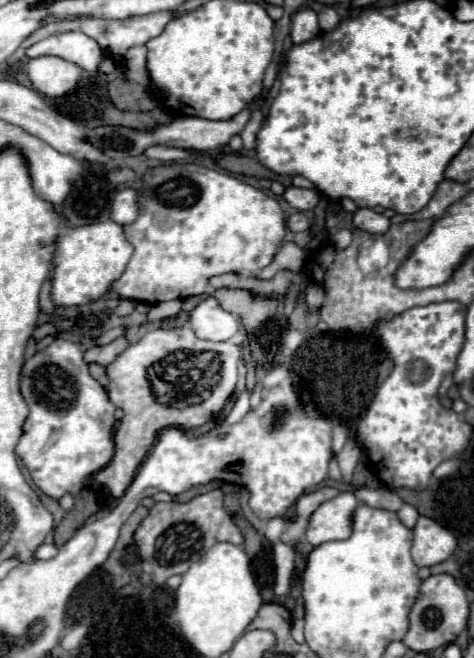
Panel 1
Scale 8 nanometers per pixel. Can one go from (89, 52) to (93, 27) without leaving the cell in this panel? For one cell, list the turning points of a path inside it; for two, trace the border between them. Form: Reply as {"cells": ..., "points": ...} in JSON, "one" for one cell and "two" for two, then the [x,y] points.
{"cells":"two","points":[[23,52],[28,47],[49,36],[63,32],[79,31],[84,32],[89,38],[96,40],[97,44],[107,54]]}

